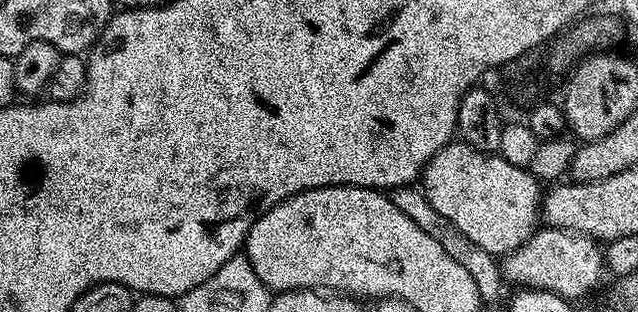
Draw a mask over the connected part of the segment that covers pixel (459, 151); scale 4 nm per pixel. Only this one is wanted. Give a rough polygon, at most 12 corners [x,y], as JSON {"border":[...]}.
{"border":[[452,140],[426,167],[428,204],[501,256],[540,226],[529,169]]}

